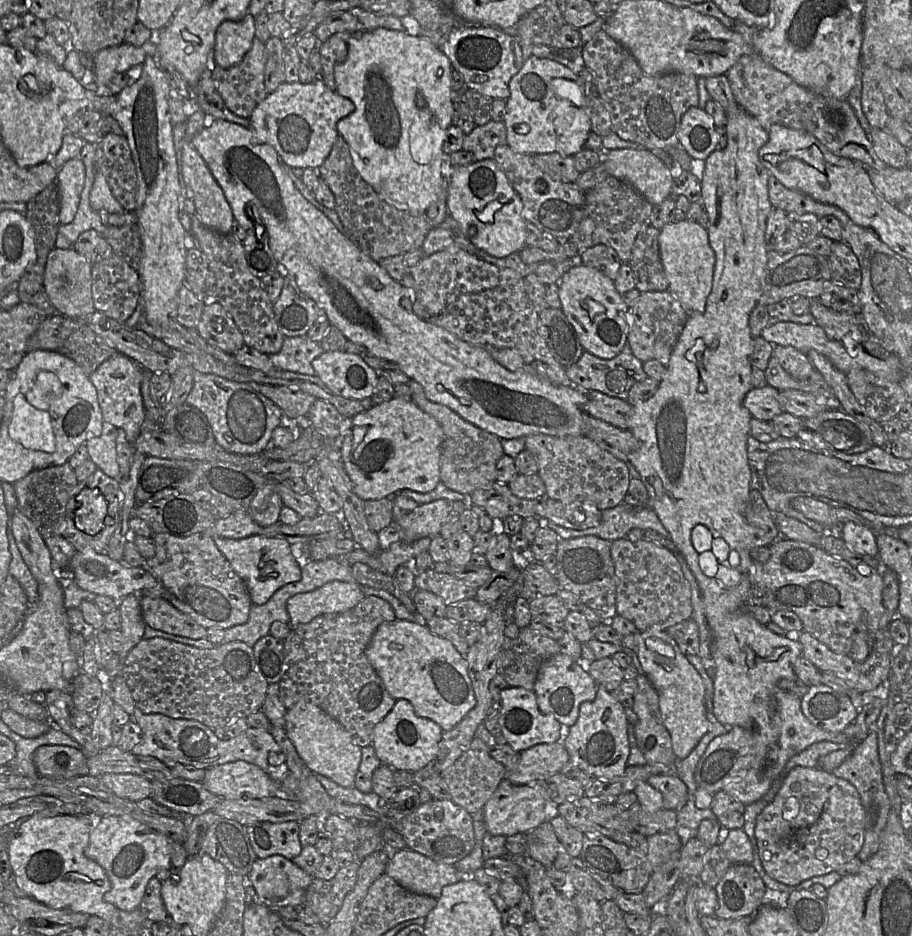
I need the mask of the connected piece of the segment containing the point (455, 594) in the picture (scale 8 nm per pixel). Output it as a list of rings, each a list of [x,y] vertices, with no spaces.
[[[434,569],[417,573],[415,589],[427,590],[440,596],[446,604],[474,599],[477,588],[465,584],[456,577]]]

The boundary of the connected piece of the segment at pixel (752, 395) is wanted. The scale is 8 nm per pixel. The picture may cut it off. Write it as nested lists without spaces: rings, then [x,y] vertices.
[[[768,384],[752,388],[746,394],[743,404],[753,418],[765,422],[771,422],[783,412],[778,390]]]

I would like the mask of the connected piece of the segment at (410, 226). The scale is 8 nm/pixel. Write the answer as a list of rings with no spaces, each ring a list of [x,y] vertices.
[[[339,135],[318,171],[319,179],[322,178],[334,194],[335,210],[345,235],[375,262],[422,248],[432,229],[426,213],[413,215],[381,199],[358,172],[351,150],[342,136]]]

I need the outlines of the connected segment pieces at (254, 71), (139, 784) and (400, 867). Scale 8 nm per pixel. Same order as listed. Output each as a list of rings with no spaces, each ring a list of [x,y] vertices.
[[[256,37],[250,50],[243,60],[230,68],[221,68],[212,64],[212,78],[215,87],[221,95],[226,107],[235,115],[249,118],[256,106],[267,96],[264,84],[264,72],[266,64],[265,43]]]
[[[106,773],[98,778],[104,786],[122,799],[137,802],[151,795],[151,781],[139,775]]]
[[[409,848],[394,853],[388,861],[385,874],[405,889],[435,899],[441,896],[445,886],[474,879],[474,872],[461,872],[454,864],[434,861]]]

